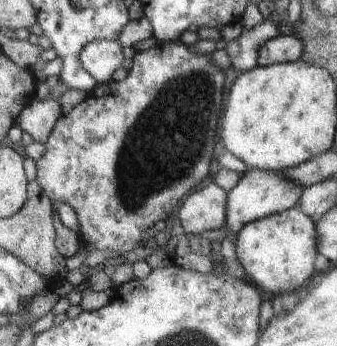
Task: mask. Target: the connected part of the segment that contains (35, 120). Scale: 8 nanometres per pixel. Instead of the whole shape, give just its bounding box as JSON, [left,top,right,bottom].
[18,99,63,145]

